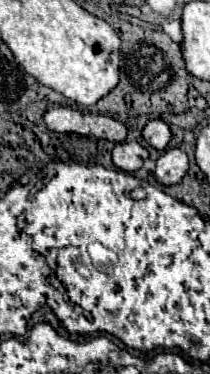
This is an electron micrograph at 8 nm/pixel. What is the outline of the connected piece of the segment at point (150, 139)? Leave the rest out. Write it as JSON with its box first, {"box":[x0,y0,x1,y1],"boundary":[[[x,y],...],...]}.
{"box":[142,118,170,150],"boundary":[[[158,118],[156,120],[148,120],[148,124],[142,130],[142,138],[150,146],[154,146],[156,150],[164,150],[168,146],[168,142],[170,142],[170,128],[168,128],[166,122],[162,122]]]}

